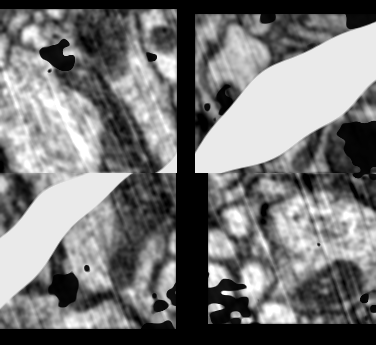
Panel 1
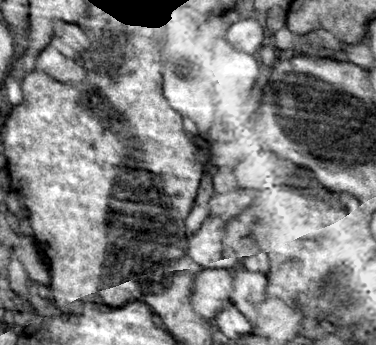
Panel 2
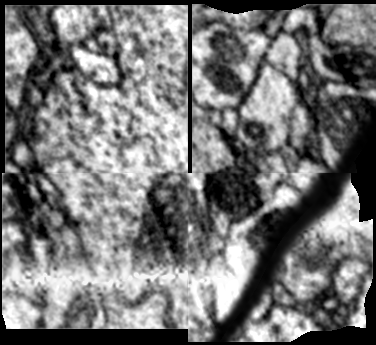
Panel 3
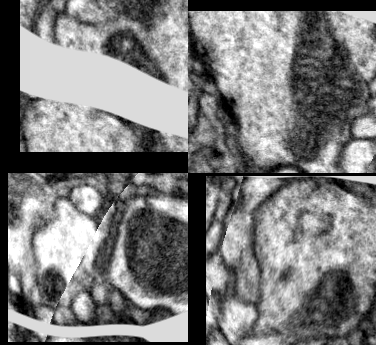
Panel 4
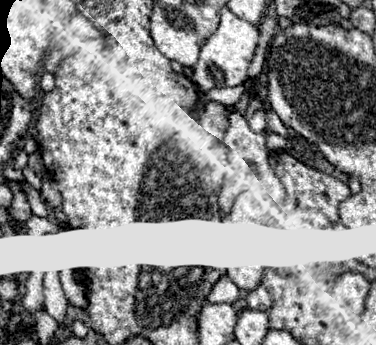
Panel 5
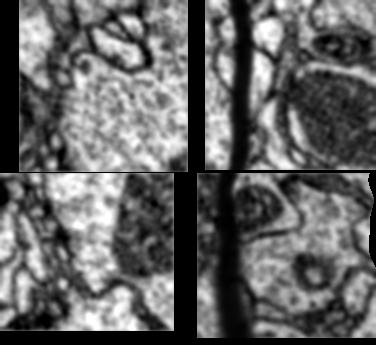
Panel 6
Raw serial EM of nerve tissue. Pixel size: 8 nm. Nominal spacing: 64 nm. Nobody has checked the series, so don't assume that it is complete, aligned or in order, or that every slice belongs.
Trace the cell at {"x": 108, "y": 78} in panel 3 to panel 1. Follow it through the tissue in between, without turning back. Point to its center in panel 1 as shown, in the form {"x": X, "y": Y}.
{"x": 30, "y": 38}

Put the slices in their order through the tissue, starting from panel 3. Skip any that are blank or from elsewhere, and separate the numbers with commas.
3, 6, 5, 2, 4, 1

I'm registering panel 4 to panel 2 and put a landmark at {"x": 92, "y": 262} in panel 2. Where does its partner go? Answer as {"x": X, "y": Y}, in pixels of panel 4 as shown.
{"x": 278, "y": 119}

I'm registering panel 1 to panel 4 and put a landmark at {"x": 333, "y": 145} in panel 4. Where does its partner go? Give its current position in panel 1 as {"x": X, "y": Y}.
{"x": 150, "y": 265}

